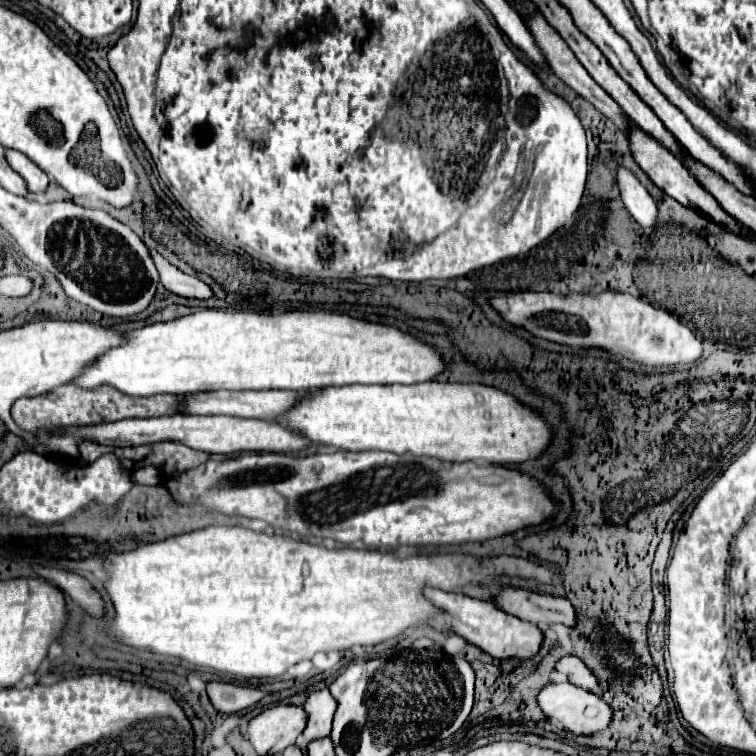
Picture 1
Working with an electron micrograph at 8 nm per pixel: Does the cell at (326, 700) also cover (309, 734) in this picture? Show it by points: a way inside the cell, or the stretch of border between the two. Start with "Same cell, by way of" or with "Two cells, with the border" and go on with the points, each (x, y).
Same cell, by way of (315, 717)

